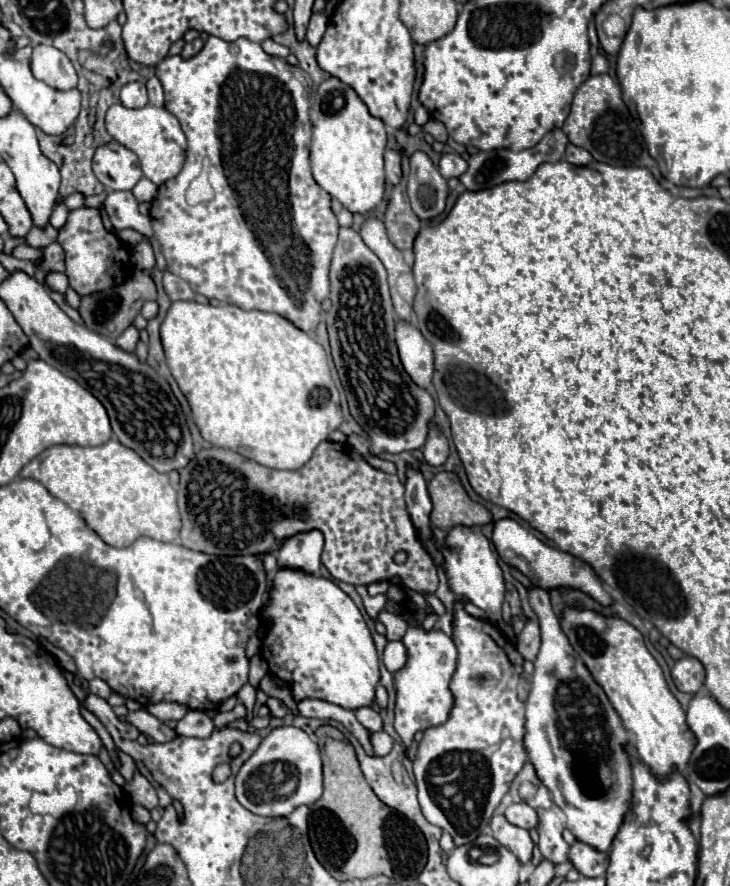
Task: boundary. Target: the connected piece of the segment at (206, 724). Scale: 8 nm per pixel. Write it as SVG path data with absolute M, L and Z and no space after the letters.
M189 710L183 720L177 722L177 734L179 736L193 736L193 738L209 738L215 730L213 720L205 712Z

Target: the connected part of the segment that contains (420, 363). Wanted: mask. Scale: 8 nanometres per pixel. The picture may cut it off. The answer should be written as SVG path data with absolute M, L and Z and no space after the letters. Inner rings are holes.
M403 320L397 322L395 326L395 342L397 342L405 372L409 372L415 384L421 384L421 388L431 392L433 390L431 388L431 376L433 376L431 344L421 336L421 332L415 326Z

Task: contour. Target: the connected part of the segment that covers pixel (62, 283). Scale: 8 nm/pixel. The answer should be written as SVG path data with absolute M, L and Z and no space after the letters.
M47 272L45 284L47 284L51 290L59 292L59 294L65 294L65 290L69 288L68 278L65 274L61 274L61 272Z

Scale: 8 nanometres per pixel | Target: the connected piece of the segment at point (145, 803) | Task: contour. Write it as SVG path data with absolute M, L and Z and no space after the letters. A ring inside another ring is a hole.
M135 770L135 776L131 782L127 782L123 786L123 790L127 792L129 800L133 804L141 804L143 808L147 810L153 810L157 806L157 794L155 794L155 788L149 784L149 780L139 772Z

